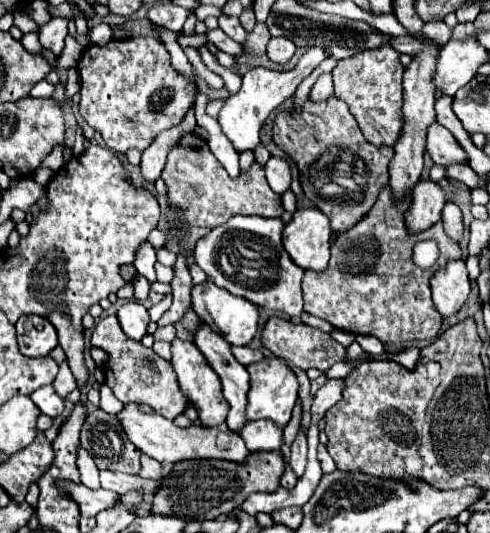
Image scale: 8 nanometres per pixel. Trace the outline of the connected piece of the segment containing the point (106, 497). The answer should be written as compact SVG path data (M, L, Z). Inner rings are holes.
M55 481L55 487L61 493L67 493L79 505L83 517L95 517L99 511L109 509L117 501L117 493L111 493L107 489L89 489L83 483Z

